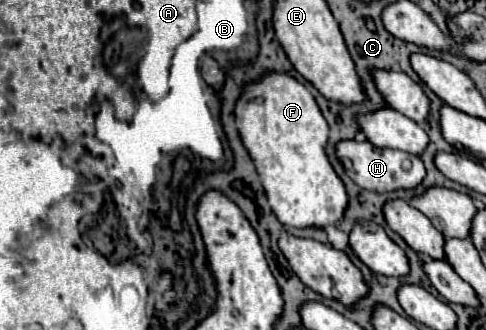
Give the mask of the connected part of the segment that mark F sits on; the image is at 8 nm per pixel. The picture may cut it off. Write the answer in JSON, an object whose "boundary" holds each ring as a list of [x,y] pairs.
{"boundary":[[[269,74],[247,86],[235,108],[235,124],[257,166],[269,206],[281,224],[325,230],[343,218],[347,190],[325,152],[329,140],[327,120],[301,82],[289,74]]]}

